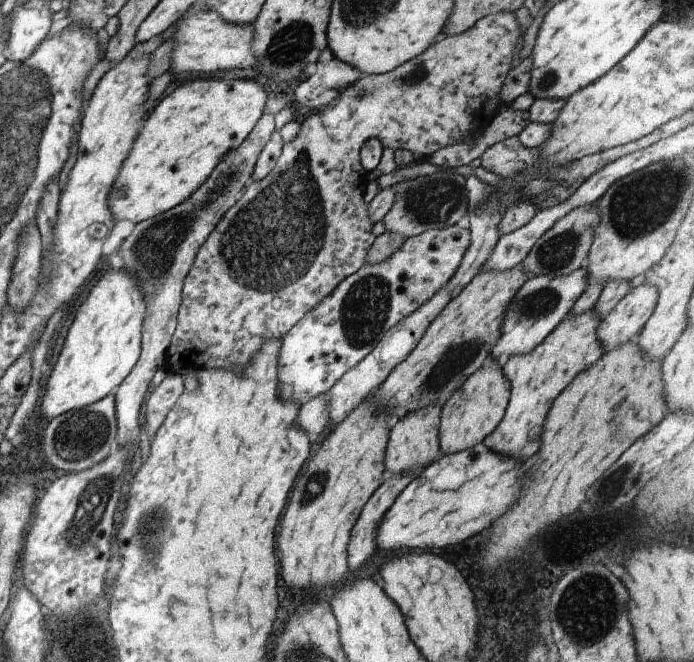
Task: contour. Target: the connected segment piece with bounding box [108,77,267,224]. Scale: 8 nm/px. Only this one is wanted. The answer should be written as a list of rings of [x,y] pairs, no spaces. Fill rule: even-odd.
[[[198,78],[198,80],[190,80],[182,86],[178,86],[173,92],[170,92],[166,98],[164,98],[150,115],[148,120],[143,121],[138,136],[135,138],[132,150],[129,152],[126,160],[123,162],[119,173],[116,175],[114,184],[111,186],[108,195],[108,206],[113,214],[115,223],[119,220],[131,220],[132,222],[139,223],[143,220],[152,218],[157,214],[162,214],[164,211],[174,208],[178,203],[184,202],[184,199],[188,198],[195,190],[198,190],[199,186],[202,186],[203,182],[210,176],[210,173],[214,170],[215,166],[227,155],[227,152],[238,148],[244,139],[250,134],[250,131],[256,126],[256,123],[263,115],[264,103],[266,102],[266,92],[260,86],[258,81],[243,80],[243,79],[230,79],[230,78]]]

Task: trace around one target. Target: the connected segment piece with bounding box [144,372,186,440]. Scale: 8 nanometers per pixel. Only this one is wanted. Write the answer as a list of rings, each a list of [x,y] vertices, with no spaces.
[[[172,372],[157,383],[157,387],[152,391],[150,398],[146,402],[146,421],[149,439],[152,440],[154,433],[164,422],[166,415],[177,403],[180,395],[186,390],[185,381],[181,374]]]

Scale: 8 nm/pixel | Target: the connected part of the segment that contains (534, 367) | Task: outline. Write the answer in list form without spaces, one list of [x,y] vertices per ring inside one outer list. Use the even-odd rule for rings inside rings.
[[[590,309],[581,315],[566,316],[558,326],[534,350],[524,354],[509,356],[503,361],[503,373],[511,384],[511,395],[502,420],[498,426],[483,440],[483,443],[495,453],[507,457],[516,457],[520,464],[529,464],[537,454],[541,445],[541,434],[552,403],[556,397],[573,381],[573,378],[583,370],[593,365],[605,352],[602,342],[597,336],[601,318]]]

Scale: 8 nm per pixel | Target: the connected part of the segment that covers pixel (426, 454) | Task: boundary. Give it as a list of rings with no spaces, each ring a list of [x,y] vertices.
[[[428,405],[402,417],[393,426],[385,448],[386,476],[400,475],[410,469],[417,469],[417,466],[420,465],[426,468],[431,462],[440,458],[439,426],[441,410],[442,406],[440,405]]]

